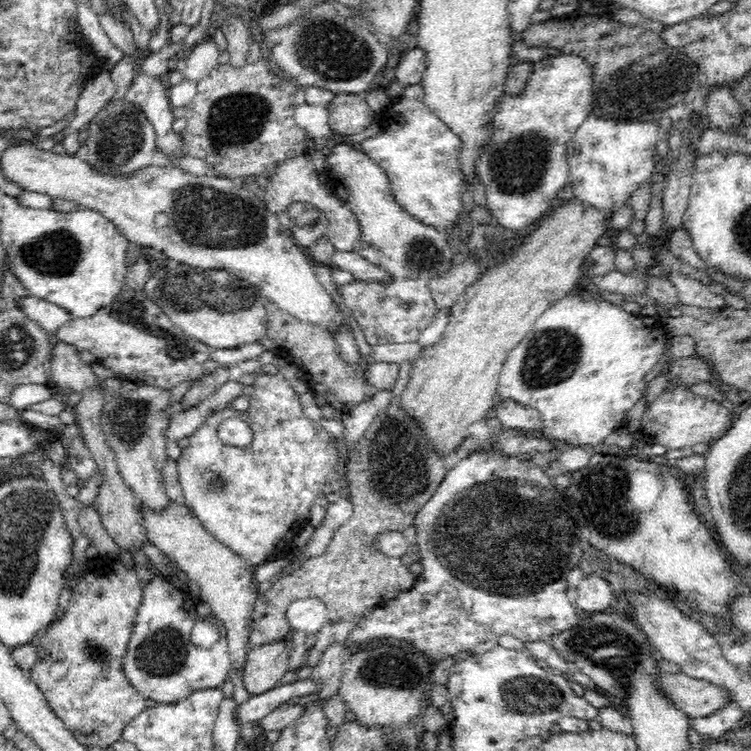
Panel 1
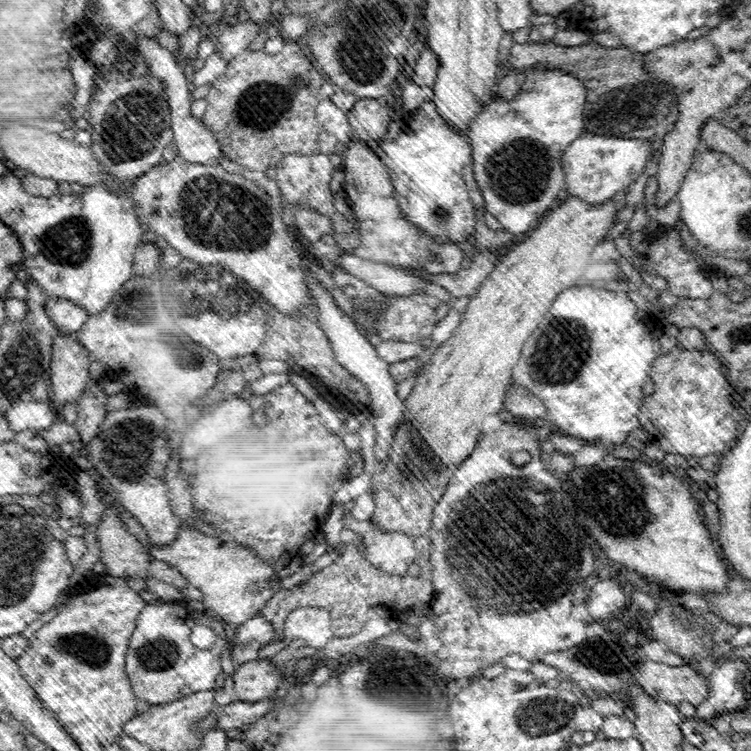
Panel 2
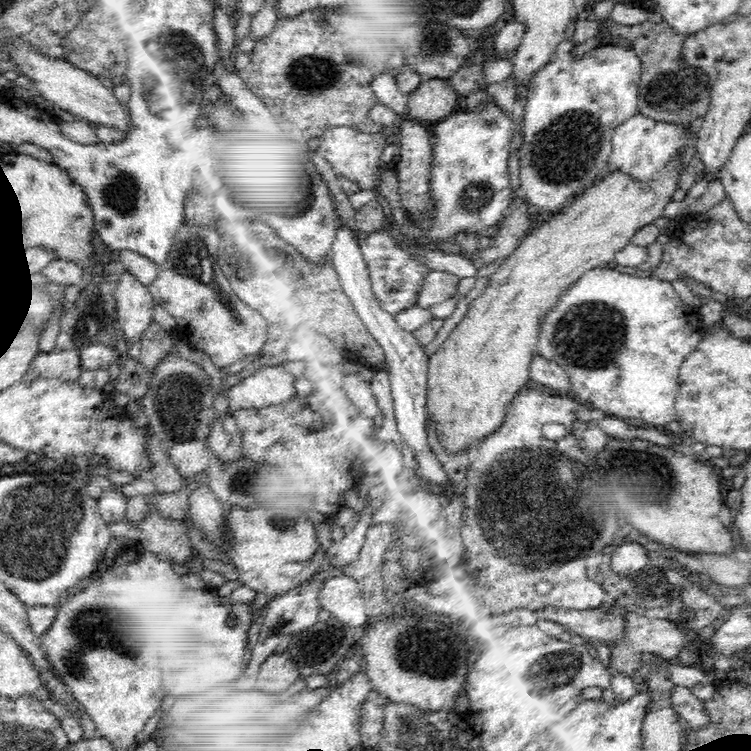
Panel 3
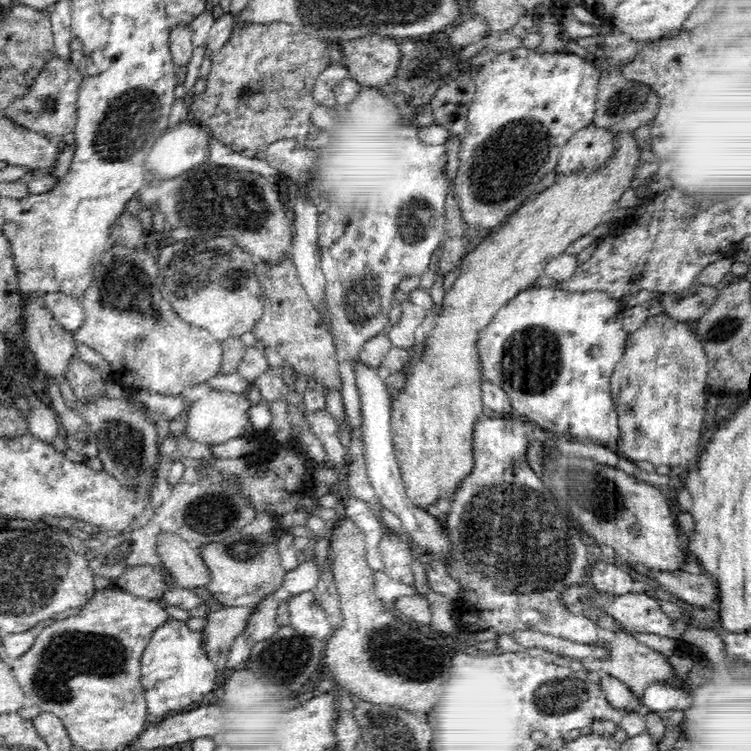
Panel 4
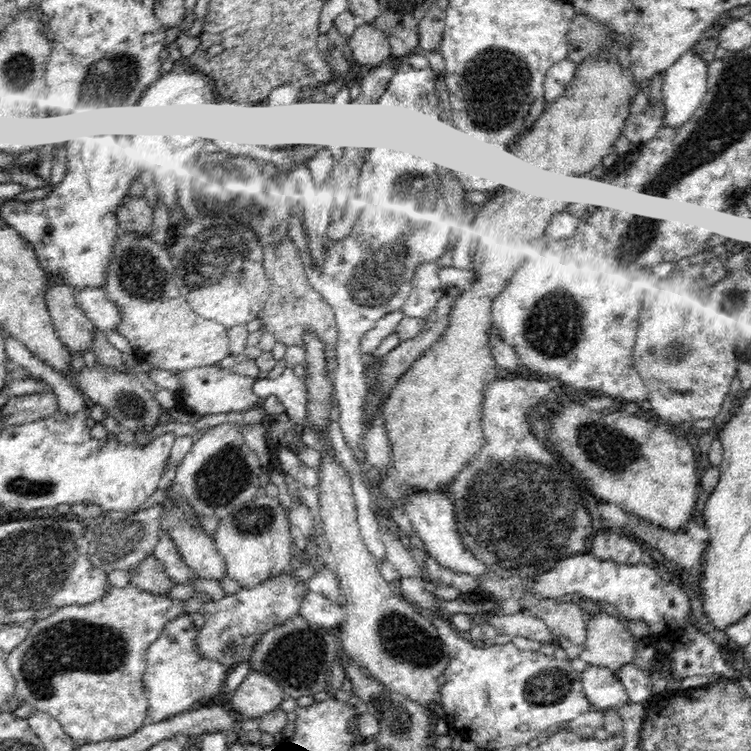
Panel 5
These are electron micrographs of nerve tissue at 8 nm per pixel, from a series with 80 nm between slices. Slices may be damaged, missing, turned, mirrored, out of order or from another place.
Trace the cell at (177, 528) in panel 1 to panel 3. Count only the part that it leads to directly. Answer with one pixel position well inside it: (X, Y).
(275, 549)

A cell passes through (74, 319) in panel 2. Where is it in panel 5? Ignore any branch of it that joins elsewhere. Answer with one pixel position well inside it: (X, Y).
(104, 313)

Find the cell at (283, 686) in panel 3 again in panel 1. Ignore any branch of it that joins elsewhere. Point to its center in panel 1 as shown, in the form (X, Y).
(265, 667)

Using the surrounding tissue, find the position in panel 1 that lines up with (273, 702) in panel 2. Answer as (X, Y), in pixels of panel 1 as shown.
(276, 696)

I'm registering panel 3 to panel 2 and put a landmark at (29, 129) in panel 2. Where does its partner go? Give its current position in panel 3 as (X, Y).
(69, 70)

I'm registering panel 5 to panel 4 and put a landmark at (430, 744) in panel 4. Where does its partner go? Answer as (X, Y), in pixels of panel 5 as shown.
(432, 738)

